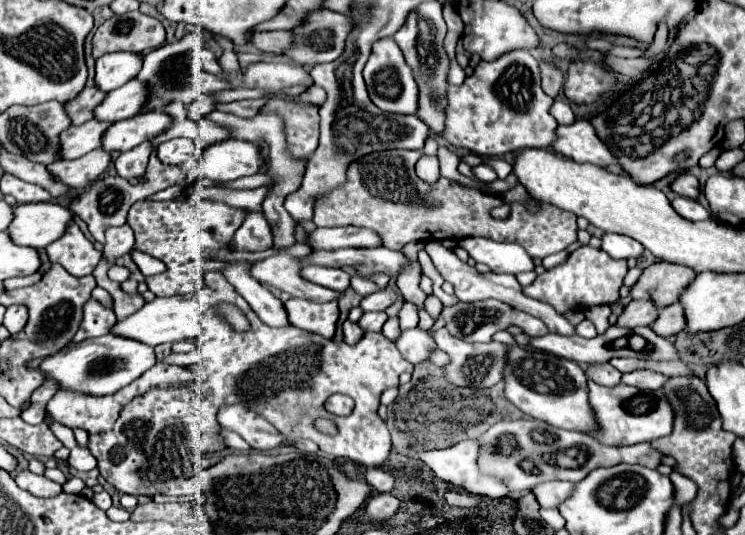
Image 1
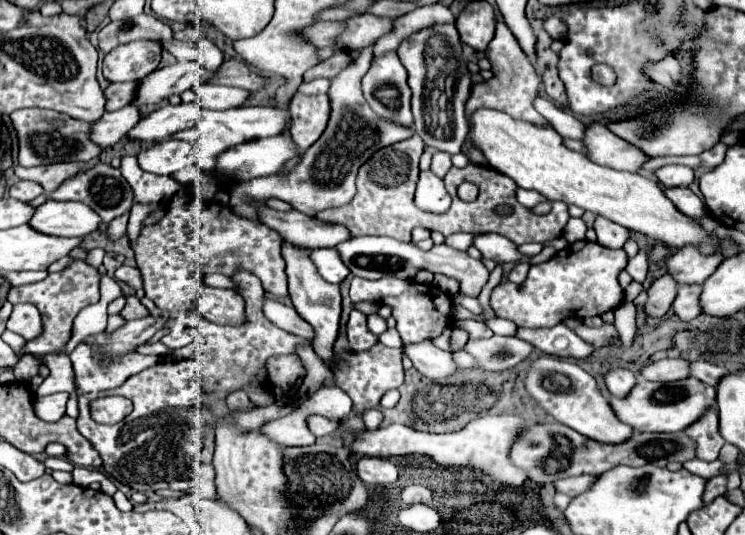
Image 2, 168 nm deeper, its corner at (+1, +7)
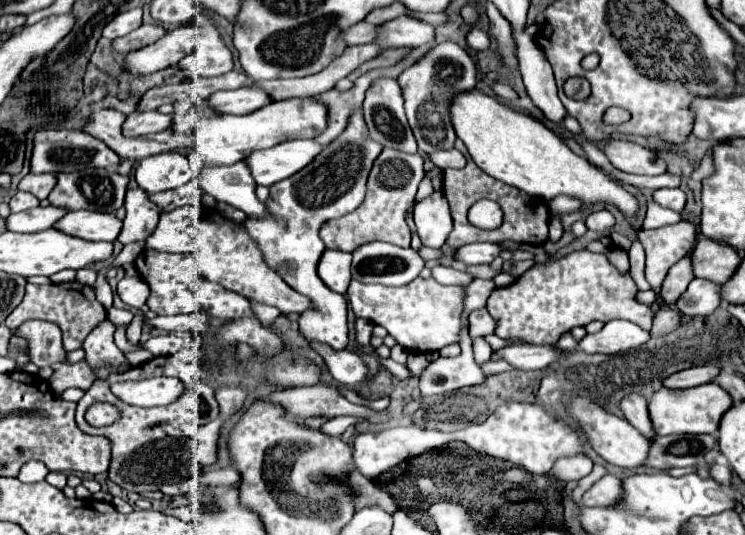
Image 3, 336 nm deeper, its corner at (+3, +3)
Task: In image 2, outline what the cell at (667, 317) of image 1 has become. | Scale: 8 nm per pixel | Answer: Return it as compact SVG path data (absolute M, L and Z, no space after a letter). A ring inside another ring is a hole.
M681 285L679 287L677 299L673 303L673 311L677 313L679 319L687 321L703 313L699 307L699 295L701 295L701 285Z

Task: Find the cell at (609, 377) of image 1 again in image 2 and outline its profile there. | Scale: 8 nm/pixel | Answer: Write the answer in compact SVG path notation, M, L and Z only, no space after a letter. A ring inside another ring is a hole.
M613 369L605 375L605 385L617 399L623 399L623 395L627 395L627 391L635 387L635 383L637 383L635 375L627 369Z

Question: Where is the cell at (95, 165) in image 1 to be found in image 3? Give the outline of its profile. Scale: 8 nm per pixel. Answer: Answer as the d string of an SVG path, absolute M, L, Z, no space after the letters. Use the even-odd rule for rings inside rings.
M27 173L27 175L19 181L19 189L33 193L37 199L47 199L47 195L49 195L51 189L55 187L55 183L57 183L57 177L55 177L53 173L41 173L41 175Z

